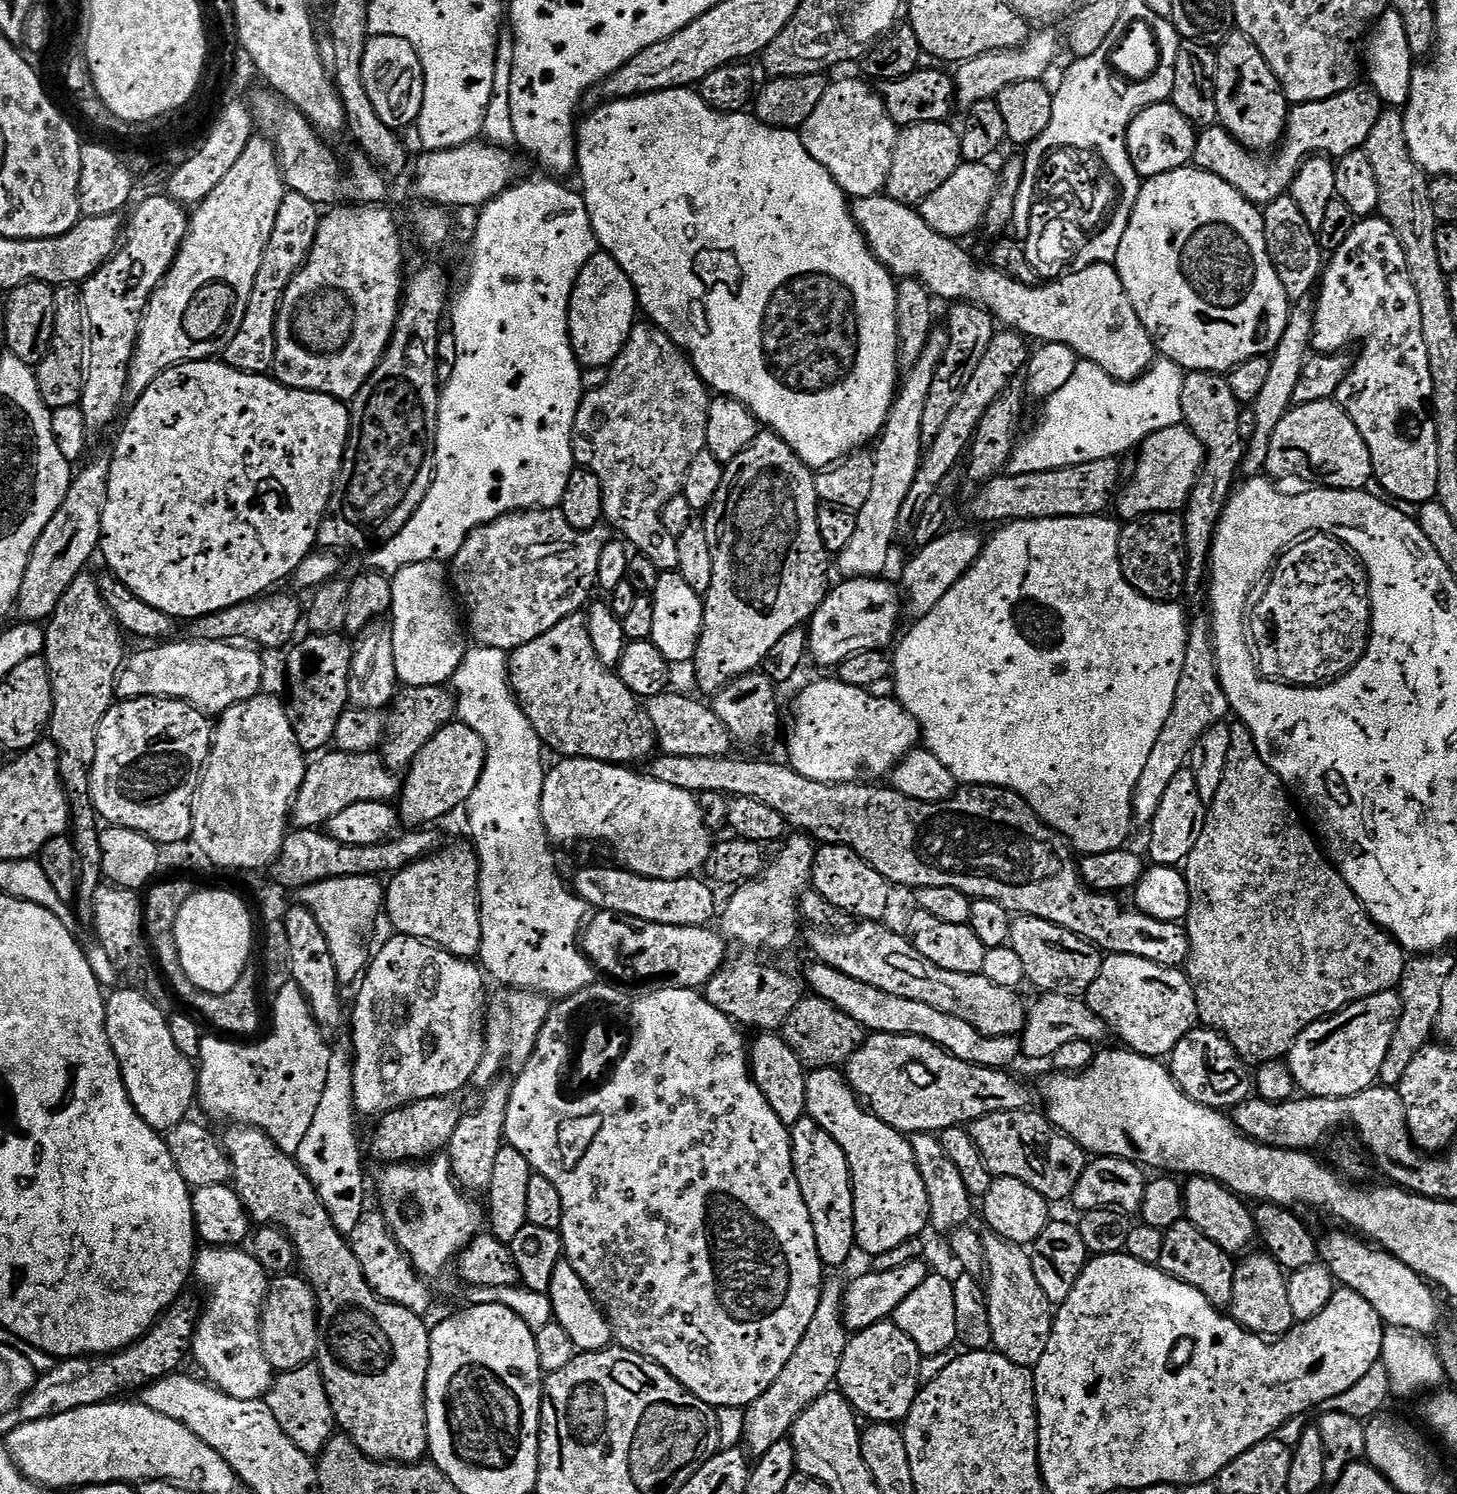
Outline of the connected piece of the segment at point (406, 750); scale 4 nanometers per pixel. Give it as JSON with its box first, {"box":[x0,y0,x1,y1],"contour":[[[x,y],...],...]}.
{"box":[382,686,457,770],"contour":[[[404,686],[397,691],[387,709],[388,729],[384,735],[382,755],[386,767],[393,770],[404,770],[412,763],[412,759],[438,734],[438,730],[457,719],[456,693],[451,687],[438,686]]]}

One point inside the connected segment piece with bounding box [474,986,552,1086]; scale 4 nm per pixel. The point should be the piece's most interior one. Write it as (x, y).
(514, 1018)

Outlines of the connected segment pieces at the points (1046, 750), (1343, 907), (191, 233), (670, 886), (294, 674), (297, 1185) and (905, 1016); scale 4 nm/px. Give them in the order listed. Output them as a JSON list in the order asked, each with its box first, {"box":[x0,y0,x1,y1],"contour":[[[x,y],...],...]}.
[{"box":[894,515,1190,856],"contour":[[[1098,515],[1014,520],[997,527],[993,531],[996,533],[987,537],[974,566],[970,566],[967,574],[930,614],[915,621],[916,625],[905,634],[904,641],[902,636],[895,645],[896,656],[894,652],[894,696],[918,722],[923,747],[934,754],[961,785],[1011,788],[1077,853],[1090,856],[1113,852],[1129,843],[1128,827],[1134,824],[1134,786],[1138,786],[1138,778],[1150,759],[1154,742],[1158,742],[1158,734],[1162,734],[1162,726],[1166,726],[1166,718],[1170,718],[1170,710],[1174,710],[1174,694],[1178,694],[1178,678],[1182,678],[1182,662],[1186,662],[1190,623],[1179,603],[1151,600],[1138,594],[1138,590],[1126,582],[1120,565],[1121,525],[1115,519],[1104,519],[1108,518]]]},{"box":[1182,722,1406,1066],"contour":[[[1236,722],[1230,727],[1230,758],[1226,762],[1226,774],[1222,778],[1222,786],[1218,786],[1218,794],[1214,794],[1211,804],[1207,805],[1208,817],[1202,826],[1202,834],[1198,834],[1198,842],[1194,842],[1194,850],[1190,850],[1182,871],[1190,890],[1190,910],[1186,927],[1188,929],[1188,962],[1186,971],[1196,991],[1199,1023],[1205,1028],[1225,1036],[1238,1050],[1238,1054],[1250,1066],[1259,1066],[1271,1060],[1287,1057],[1292,1051],[1292,1043],[1314,1022],[1323,1020],[1341,1012],[1355,1000],[1364,1000],[1367,996],[1391,992],[1399,985],[1402,970],[1406,963],[1406,953],[1395,936],[1388,935],[1380,925],[1375,924],[1370,914],[1362,906],[1362,902],[1350,890],[1350,886],[1336,869],[1336,865],[1328,859],[1317,837],[1308,833],[1306,825],[1300,821],[1296,808],[1292,805],[1293,797],[1280,777],[1275,776],[1262,762],[1258,754],[1258,746],[1245,724]]]},{"box":[127,135,286,402],"contour":[[[253,135],[252,141],[242,150],[242,158],[234,162],[233,168],[226,173],[226,178],[214,186],[208,197],[191,213],[188,233],[174,258],[172,268],[164,276],[164,281],[156,288],[156,293],[150,298],[148,309],[144,311],[144,317],[140,320],[140,333],[136,339],[136,349],[132,355],[132,360],[128,364],[128,394],[127,399],[135,402],[146,394],[150,382],[158,378],[166,370],[170,370],[179,364],[189,364],[195,360],[211,360],[219,357],[230,346],[230,341],[234,339],[234,334],[238,334],[238,326],[242,326],[242,318],[246,318],[246,306],[250,302],[250,290],[254,290],[254,278],[258,278],[258,266],[262,266],[262,254],[270,242],[270,234],[274,230],[274,218],[278,218],[278,206],[282,206],[282,198],[286,191],[284,183],[284,171],[280,169],[280,158],[276,154],[276,145],[263,135]]]},{"box":[570,864,718,928],"contour":[[[592,864],[589,868],[578,869],[572,880],[570,876],[571,891],[587,902],[589,909],[613,912],[616,916],[629,916],[631,920],[654,922],[662,926],[702,928],[713,923],[718,904],[716,908],[716,896],[712,893],[711,883],[703,884],[696,880],[700,878],[695,875],[683,876],[677,880],[663,880],[639,876],[629,872],[627,868],[611,867],[603,868],[600,864]]]},{"box":[288,632,354,754],"contour":[[[314,632],[305,637],[300,645],[297,643],[291,649],[293,652],[288,656],[288,684],[292,687],[290,715],[298,746],[305,754],[316,754],[333,743],[338,718],[342,718],[350,706],[348,691],[354,644],[344,632]]]},{"box":[222,1123,430,1464],"contour":[[[233,1123],[232,1128],[225,1136],[222,1136],[224,1150],[227,1152],[230,1162],[232,1163],[232,1180],[236,1193],[242,1198],[244,1208],[249,1216],[257,1225],[274,1224],[288,1235],[292,1244],[296,1247],[296,1258],[298,1261],[299,1271],[305,1280],[314,1290],[316,1295],[316,1309],[320,1315],[320,1351],[318,1353],[318,1365],[321,1370],[321,1376],[325,1382],[326,1394],[329,1396],[329,1404],[332,1407],[332,1419],[338,1425],[339,1431],[343,1435],[349,1436],[370,1458],[375,1460],[391,1460],[394,1464],[415,1464],[425,1459],[428,1452],[428,1423],[426,1422],[426,1402],[424,1401],[424,1391],[428,1381],[428,1371],[430,1370],[430,1328],[426,1323],[425,1317],[416,1316],[408,1309],[400,1305],[391,1304],[389,1301],[380,1300],[374,1290],[370,1288],[366,1277],[362,1274],[362,1268],[359,1265],[358,1258],[352,1252],[349,1241],[334,1226],[326,1206],[322,1206],[322,1198],[314,1190],[310,1178],[300,1169],[299,1164],[291,1156],[276,1145],[266,1133],[260,1128],[252,1128],[248,1124]]]},{"box":[808,962,1022,1070],"contour":[[[816,962],[813,965],[808,972],[811,995],[832,1003],[838,1010],[854,1018],[854,1021],[860,1023],[869,1033],[917,1036],[936,1044],[943,1052],[949,1052],[962,1062],[970,1062],[983,1068],[1008,1070],[1013,1067],[1011,1064],[1016,1059],[1021,1059],[1022,1044],[1017,1037],[987,1036],[974,1030],[970,1022],[962,1022],[962,1018],[942,1014],[942,1010],[926,1006],[926,1002],[914,1002],[914,998],[898,998],[898,994],[886,994],[886,990],[878,990],[878,986],[866,986],[866,982],[858,982],[858,978],[850,978],[825,964]]]}]

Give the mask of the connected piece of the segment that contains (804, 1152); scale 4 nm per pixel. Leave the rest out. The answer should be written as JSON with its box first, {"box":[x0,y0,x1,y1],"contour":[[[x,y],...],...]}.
{"box":[790,1118,857,1269],"contour":[[[810,1118],[791,1125],[790,1131],[794,1174],[798,1178],[802,1198],[806,1198],[810,1222],[814,1222],[814,1242],[818,1242],[820,1261],[825,1269],[840,1268],[851,1258],[852,1252],[857,1251],[852,1172],[848,1168],[848,1159],[842,1146],[838,1146],[838,1142],[834,1142],[834,1138],[830,1138],[830,1134]]]}

